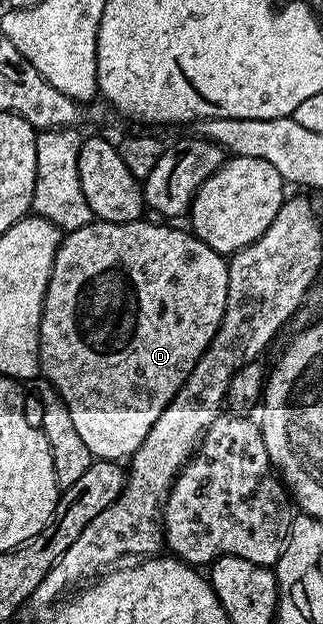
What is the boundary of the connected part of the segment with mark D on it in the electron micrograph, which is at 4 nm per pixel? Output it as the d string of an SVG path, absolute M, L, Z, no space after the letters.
M94 220L88 222L83 228L68 231L62 237L59 248L55 252L55 260L51 268L51 276L47 284L47 292L45 293L45 303L41 309L41 369L40 373L47 379L53 387L59 392L59 396L63 400L63 404L67 404L67 412L71 412L71 421L74 422L75 428L79 431L79 436L83 440L83 444L87 444L87 448L93 453L94 459L104 460L107 462L121 462L122 460L132 459L133 453L139 448L139 444L143 444L143 440L147 440L147 432L151 432L151 424L155 424L155 420L159 420L159 416L163 416L163 408L167 408L167 404L171 404L171 400L179 392L179 388L183 388L183 384L187 380L187 376L191 376L191 372L195 368L195 364L199 364L199 360L203 356L203 352L211 344L211 340L217 335L219 324L225 315L227 308L227 276L229 275L229 264L226 255L215 252L203 240L199 240L197 235L188 229L176 230L176 225L161 224L165 226L156 226L153 222L145 222L146 220L138 220L136 222L103 222Z

